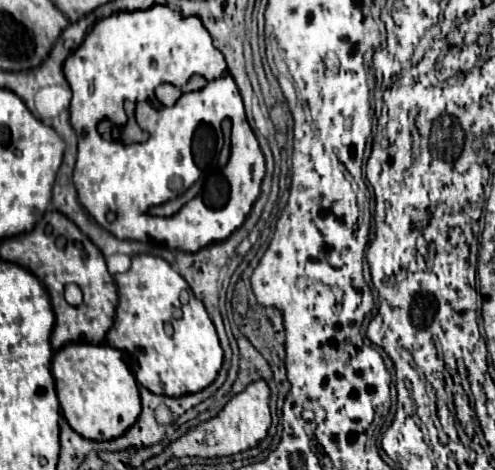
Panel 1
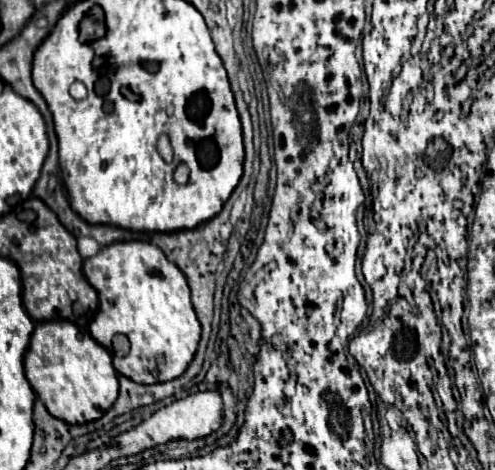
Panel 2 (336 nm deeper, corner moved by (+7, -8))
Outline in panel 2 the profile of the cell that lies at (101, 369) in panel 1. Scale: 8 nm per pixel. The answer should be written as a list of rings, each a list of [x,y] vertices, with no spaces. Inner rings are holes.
[[[69,321],[37,323],[23,365],[25,377],[47,411],[69,425],[97,421],[119,395],[119,379],[111,353],[89,335],[87,327],[77,327]]]

